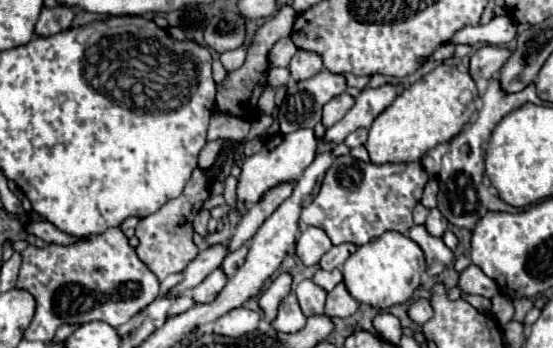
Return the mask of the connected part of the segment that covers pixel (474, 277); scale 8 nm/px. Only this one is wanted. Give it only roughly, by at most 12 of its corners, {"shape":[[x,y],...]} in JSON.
{"shape":[[469,264],[459,274],[465,294],[493,298],[497,284],[483,270]]}

